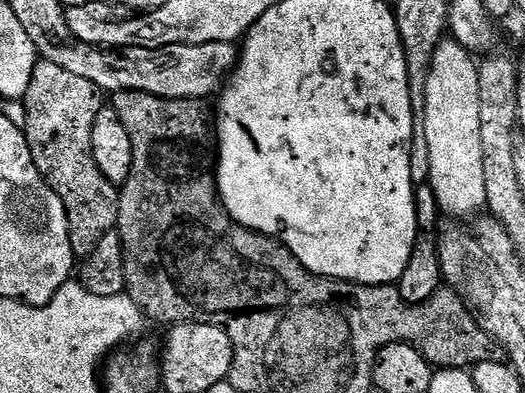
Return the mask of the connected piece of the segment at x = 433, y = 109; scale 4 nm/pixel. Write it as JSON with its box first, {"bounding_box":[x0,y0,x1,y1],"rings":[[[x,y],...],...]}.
{"bounding_box":[423,40,487,220],"rings":[[[442,40],[429,64],[429,79],[425,89],[423,129],[427,148],[431,148],[431,172],[428,185],[435,192],[437,204],[450,219],[469,220],[472,214],[486,209],[487,180],[483,180],[483,140],[479,140],[479,62],[458,42]]]}

